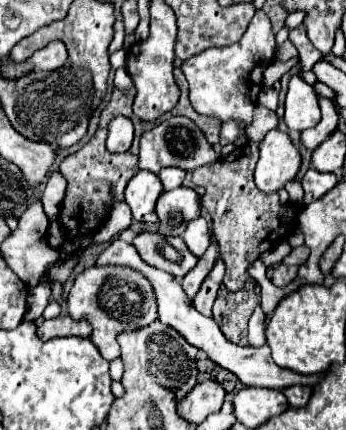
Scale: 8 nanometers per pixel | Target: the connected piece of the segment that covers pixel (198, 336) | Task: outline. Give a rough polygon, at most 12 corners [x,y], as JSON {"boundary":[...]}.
{"boundary":[[112,240],[98,266],[126,264],[154,286],[158,318],[246,386],[288,388],[318,376],[278,368],[264,344],[236,346],[168,272]]}

